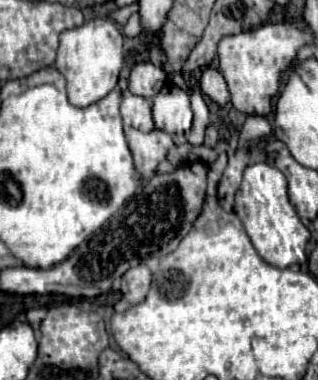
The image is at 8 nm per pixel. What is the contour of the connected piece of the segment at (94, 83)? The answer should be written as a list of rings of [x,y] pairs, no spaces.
[[[94,18],[78,28],[70,28],[60,34],[60,48],[56,56],[56,68],[66,78],[68,100],[86,108],[104,98],[118,82],[120,70],[124,68],[124,38],[110,18]]]

